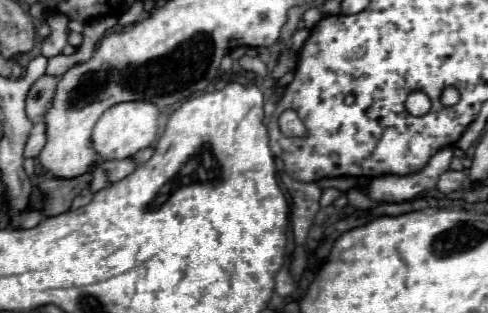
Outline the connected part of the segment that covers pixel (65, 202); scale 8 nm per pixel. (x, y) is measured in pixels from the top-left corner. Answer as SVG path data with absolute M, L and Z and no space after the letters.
M93 168L87 170L85 174L77 176L77 178L55 178L55 176L45 176L41 182L39 182L39 188L41 192L45 192L47 200L45 200L45 210L43 214L45 216L57 216L57 214L63 214L71 208L71 202L75 198L75 188L77 188L77 194L89 186L93 178Z

